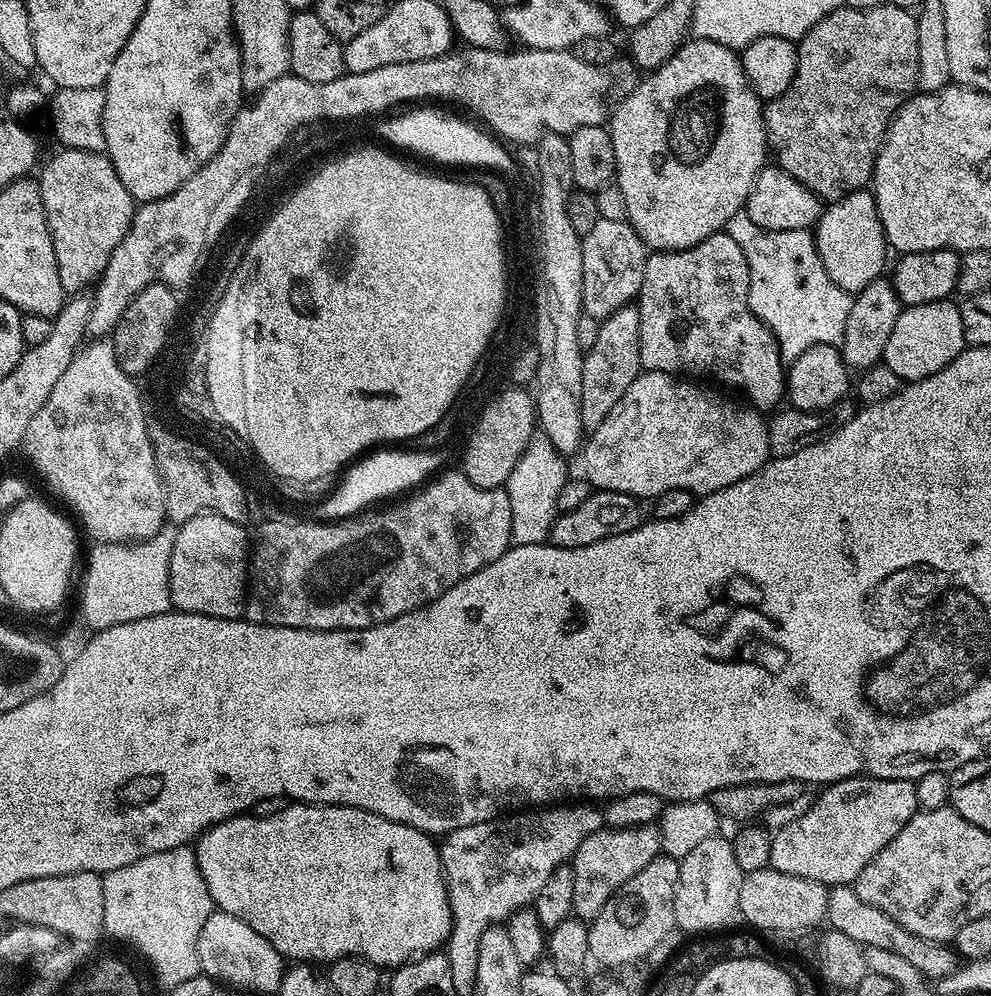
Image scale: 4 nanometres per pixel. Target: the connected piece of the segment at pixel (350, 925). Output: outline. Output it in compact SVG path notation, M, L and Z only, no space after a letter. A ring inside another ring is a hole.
M292 802L287 806L289 808L280 808L269 816L232 816L200 833L194 844L196 861L202 870L202 878L206 882L208 893L212 895L213 905L219 911L246 922L247 926L262 934L276 951L292 962L331 962L343 956L361 956L381 969L395 970L400 965L409 963L417 954L437 951L447 941L452 933L452 911L440 866L440 850L437 841L429 833L399 824L390 818L382 818L361 808L347 808L341 804Z

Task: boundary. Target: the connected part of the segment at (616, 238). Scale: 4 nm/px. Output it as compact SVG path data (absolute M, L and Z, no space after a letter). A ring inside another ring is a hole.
M599 220L580 242L582 246L583 315L605 320L618 309L631 305L640 295L642 274L650 255L640 235L627 220Z

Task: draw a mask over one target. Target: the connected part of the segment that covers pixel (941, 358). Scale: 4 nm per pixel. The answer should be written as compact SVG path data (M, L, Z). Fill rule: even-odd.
M955 299L910 304L900 311L898 322L894 322L894 330L890 330L882 363L894 370L902 382L911 382L930 378L930 374L938 374L938 370L954 362L954 358L958 358L965 347L962 314Z

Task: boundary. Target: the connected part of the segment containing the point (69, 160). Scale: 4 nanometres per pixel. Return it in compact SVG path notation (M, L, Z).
M61 147L59 151L57 156L43 161L44 169L42 164L38 183L44 217L50 230L50 242L54 242L54 262L58 262L58 279L62 281L65 293L80 294L91 289L106 270L106 262L110 262L118 242L122 242L122 238L126 238L126 230L130 230L132 215L135 214L138 204L133 200L130 190L122 186L118 170L114 170L112 161L104 152L66 147Z

